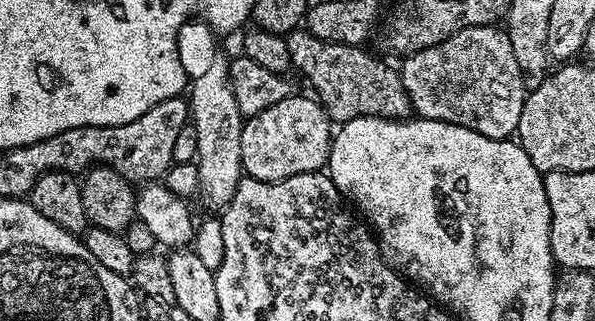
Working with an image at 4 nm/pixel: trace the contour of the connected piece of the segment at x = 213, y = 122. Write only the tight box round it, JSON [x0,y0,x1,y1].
[187,58,245,209]

